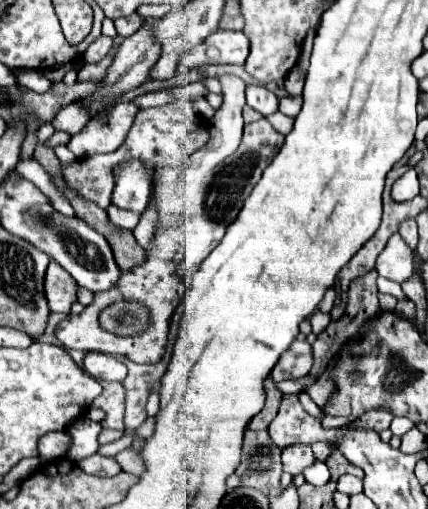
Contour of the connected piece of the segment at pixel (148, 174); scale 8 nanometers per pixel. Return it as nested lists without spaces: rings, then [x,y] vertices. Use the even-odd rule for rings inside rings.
[[[128,161],[128,163],[122,163],[116,173],[114,173],[114,191],[112,191],[112,205],[120,207],[120,209],[126,209],[126,211],[134,211],[138,215],[144,213],[144,209],[148,207],[150,203],[150,197],[152,197],[152,169],[146,165],[146,163],[138,163],[138,161]]]

